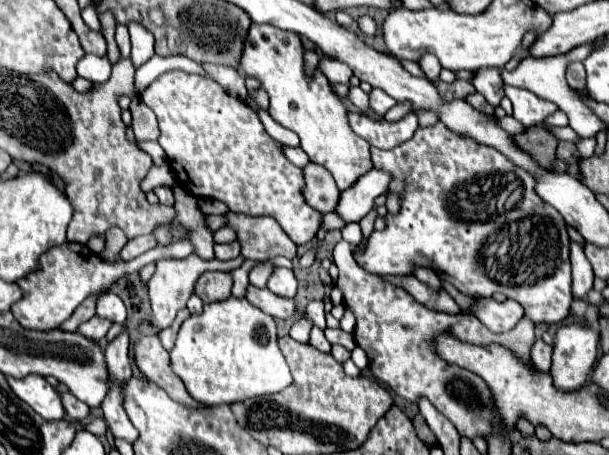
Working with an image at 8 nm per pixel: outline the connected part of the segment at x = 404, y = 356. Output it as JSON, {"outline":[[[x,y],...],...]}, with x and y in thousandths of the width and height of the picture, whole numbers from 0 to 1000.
{"outline":[[[558,530],[548,543],[548,578],[558,591],[552,626],[565,644],[565,670],[578,679],[585,697],[581,745],[585,758],[601,771],[604,811],[611,824],[673,886],[686,886],[690,873],[700,873],[729,916],[745,930],[759,960],[778,965],[801,956],[801,947],[818,947],[824,930],[814,921],[814,903],[808,903],[808,868],[801,868],[795,837],[759,807],[729,798],[716,776],[709,776],[709,745],[736,723],[736,732],[762,745],[765,754],[821,754],[837,771],[847,771],[847,780],[867,780],[880,745],[877,705],[860,692],[844,723],[831,732],[808,732],[785,701],[775,701],[775,692],[729,692],[719,684],[703,684],[700,675],[690,675],[667,640],[657,640],[657,631],[624,622],[621,604],[604,604],[594,596],[594,587],[585,587],[575,552],[578,538],[568,530]]]}

